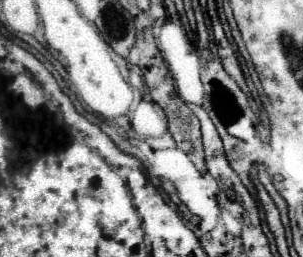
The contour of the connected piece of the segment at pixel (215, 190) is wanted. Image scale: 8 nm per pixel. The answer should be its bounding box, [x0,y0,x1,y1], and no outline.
[143,147,219,233]

